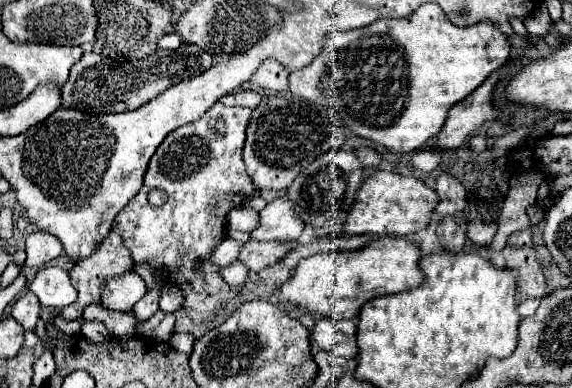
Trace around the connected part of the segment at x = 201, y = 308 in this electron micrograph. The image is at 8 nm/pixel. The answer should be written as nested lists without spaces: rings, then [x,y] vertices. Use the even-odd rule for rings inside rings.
[[[215,103],[201,119],[195,123],[187,123],[175,131],[171,131],[165,141],[157,147],[155,155],[149,161],[143,187],[139,193],[121,209],[121,213],[113,221],[113,229],[119,231],[125,247],[131,251],[131,259],[135,263],[149,263],[163,271],[165,279],[183,291],[183,307],[189,313],[193,323],[209,323],[217,317],[217,313],[231,301],[241,295],[243,285],[231,287],[221,277],[221,267],[211,261],[217,245],[227,239],[225,217],[229,209],[243,205],[245,199],[253,199],[261,195],[245,173],[245,165],[241,159],[245,129],[251,117],[251,109],[247,107],[225,107],[223,103]],[[151,189],[163,189],[167,193],[167,201],[159,207],[151,207],[147,201],[147,193]]]

